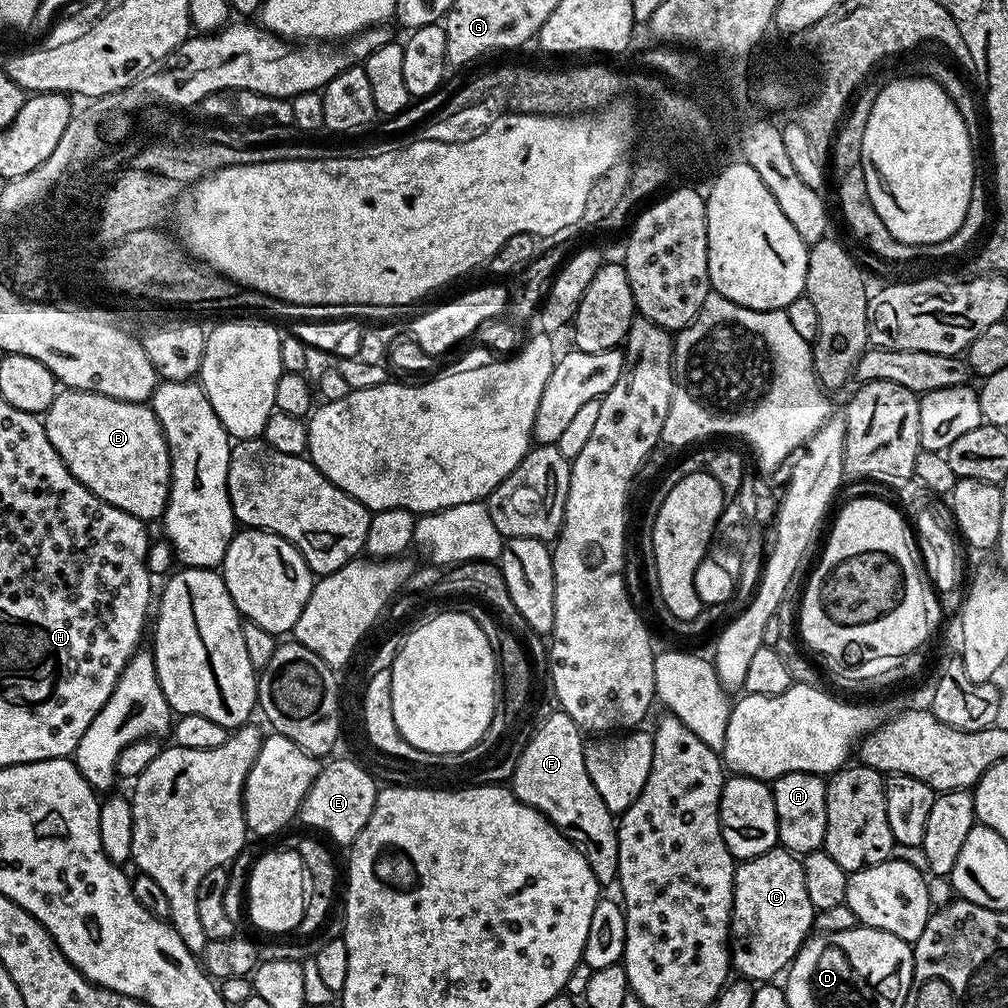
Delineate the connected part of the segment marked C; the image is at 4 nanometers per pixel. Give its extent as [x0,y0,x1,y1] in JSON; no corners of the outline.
[730,846,814,982]

